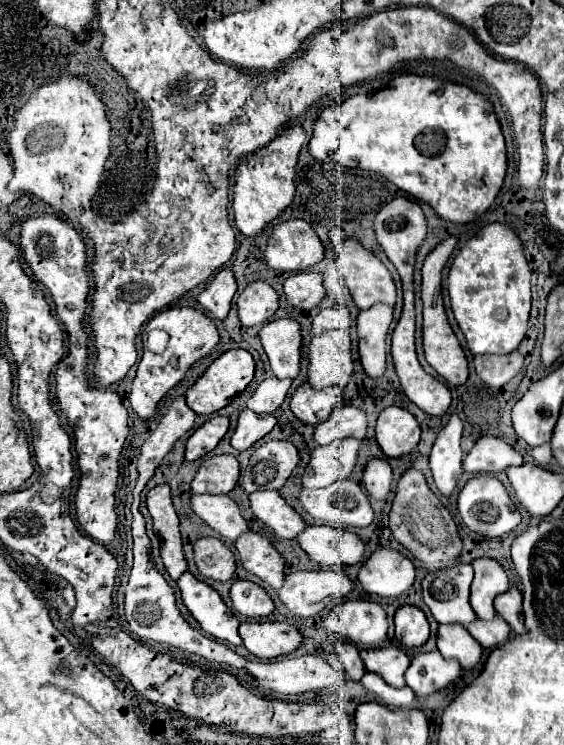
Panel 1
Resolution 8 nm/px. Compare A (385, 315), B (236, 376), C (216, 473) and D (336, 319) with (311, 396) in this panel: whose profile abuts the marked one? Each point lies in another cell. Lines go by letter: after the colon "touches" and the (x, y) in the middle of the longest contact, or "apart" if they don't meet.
A: apart
B: apart
C: apart
D: apart

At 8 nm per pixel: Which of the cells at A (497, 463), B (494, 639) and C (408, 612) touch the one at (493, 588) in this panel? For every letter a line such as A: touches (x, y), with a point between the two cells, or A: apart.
A: apart
B: touches (486, 619)
C: apart

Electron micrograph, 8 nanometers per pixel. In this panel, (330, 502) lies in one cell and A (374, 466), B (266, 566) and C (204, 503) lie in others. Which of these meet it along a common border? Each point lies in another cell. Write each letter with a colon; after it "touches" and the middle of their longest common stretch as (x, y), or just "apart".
A: touches (364, 489)
B: apart
C: apart

